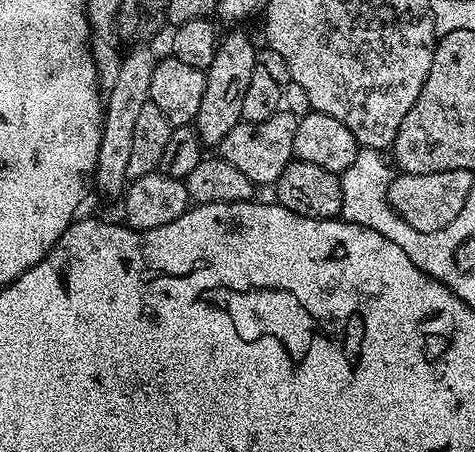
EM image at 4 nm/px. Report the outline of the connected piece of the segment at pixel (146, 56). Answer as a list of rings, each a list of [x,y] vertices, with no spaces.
[[[145,44],[138,45],[133,51],[126,53],[121,60],[119,77],[115,79],[115,88],[107,91],[104,99],[105,122],[101,125],[101,143],[97,153],[97,167],[92,181],[105,194],[124,195],[127,185],[127,164],[131,160],[131,144],[135,137],[135,123],[143,104],[150,102],[149,89],[151,76],[159,61],[158,55],[149,51]]]

